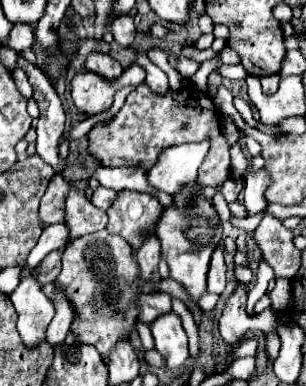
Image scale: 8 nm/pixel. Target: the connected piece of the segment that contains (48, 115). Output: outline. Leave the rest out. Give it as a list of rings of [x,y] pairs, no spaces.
[[[17,54],[17,66],[25,70],[31,86],[33,86],[33,100],[39,104],[41,116],[37,124],[37,154],[51,164],[57,172],[61,172],[67,164],[67,160],[59,158],[59,140],[65,128],[65,112],[61,106],[61,100],[51,86],[49,78],[37,68],[31,66],[21,54]]]

